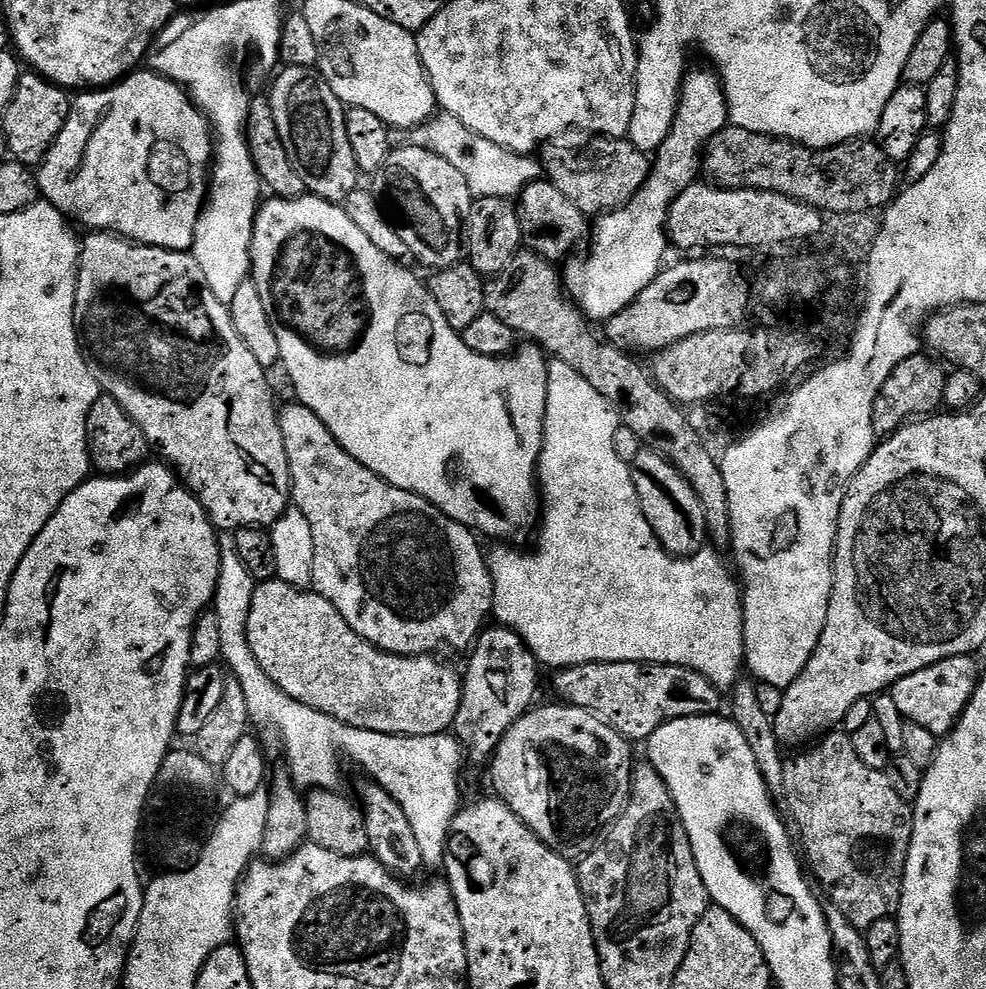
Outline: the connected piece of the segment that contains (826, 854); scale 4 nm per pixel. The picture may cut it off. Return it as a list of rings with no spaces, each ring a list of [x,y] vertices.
[[[843,730],[829,732],[819,742],[813,743],[811,747],[801,752],[804,752],[801,756],[796,756],[793,760],[791,757],[784,765],[784,800],[792,810],[797,826],[800,827],[800,840],[804,843],[804,850],[808,854],[808,860],[812,863],[812,868],[816,871],[816,876],[820,879],[821,886],[828,891],[828,896],[832,899],[829,900],[831,907],[842,910],[842,914],[846,914],[846,918],[850,918],[853,926],[861,930],[874,926],[874,922],[878,922],[887,916],[895,917],[900,910],[900,896],[904,893],[904,871],[910,854],[910,846],[912,845],[913,805],[909,801],[902,799],[898,794],[898,790],[894,790],[887,771],[879,772],[874,770],[870,766],[866,766],[866,762],[862,762],[862,758],[858,758],[858,753],[854,751],[854,742],[851,735]]]

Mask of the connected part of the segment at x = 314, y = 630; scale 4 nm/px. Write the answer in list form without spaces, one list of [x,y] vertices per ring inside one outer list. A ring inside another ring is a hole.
[[[275,579],[257,583],[254,602],[248,619],[248,641],[258,666],[290,698],[318,709],[322,714],[351,728],[374,730],[391,736],[439,736],[456,723],[458,706],[464,693],[464,682],[459,671],[436,660],[435,655],[395,656],[366,642],[338,614],[326,598],[314,590],[295,588]]]

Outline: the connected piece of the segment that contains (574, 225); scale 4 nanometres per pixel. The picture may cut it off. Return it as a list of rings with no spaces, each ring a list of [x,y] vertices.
[[[547,178],[535,180],[530,186],[526,186],[526,190],[520,192],[518,211],[520,229],[524,232],[527,247],[538,253],[543,260],[560,262],[571,257],[575,253],[572,251],[580,243],[585,243],[590,232],[589,217],[578,210],[578,206],[574,206],[574,202],[570,202],[570,198],[566,198],[566,194],[562,194],[562,190],[558,190],[558,186],[554,186]]]

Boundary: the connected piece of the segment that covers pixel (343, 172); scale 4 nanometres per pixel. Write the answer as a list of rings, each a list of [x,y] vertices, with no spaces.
[[[289,67],[283,71],[272,88],[271,123],[278,130],[292,165],[302,174],[305,189],[323,200],[343,202],[356,191],[362,179],[350,146],[345,105],[319,71]]]

